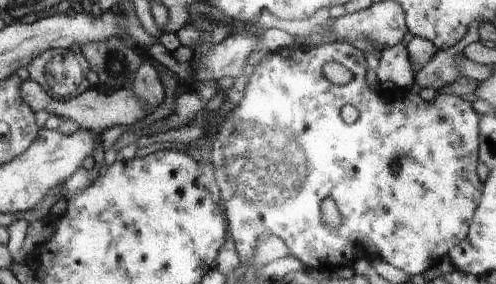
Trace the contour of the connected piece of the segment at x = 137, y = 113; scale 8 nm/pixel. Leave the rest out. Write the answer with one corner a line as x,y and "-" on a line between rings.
28,79
21,85
24,90
24,98
30,109
35,111
47,110
50,115
56,115
62,119
70,119
77,122
81,129
97,133
104,133
116,125
131,125
142,121
150,112
144,110
144,106
134,97
132,90
118,90
114,94
100,94
96,88
89,88
78,96
59,100
48,96
36,81

